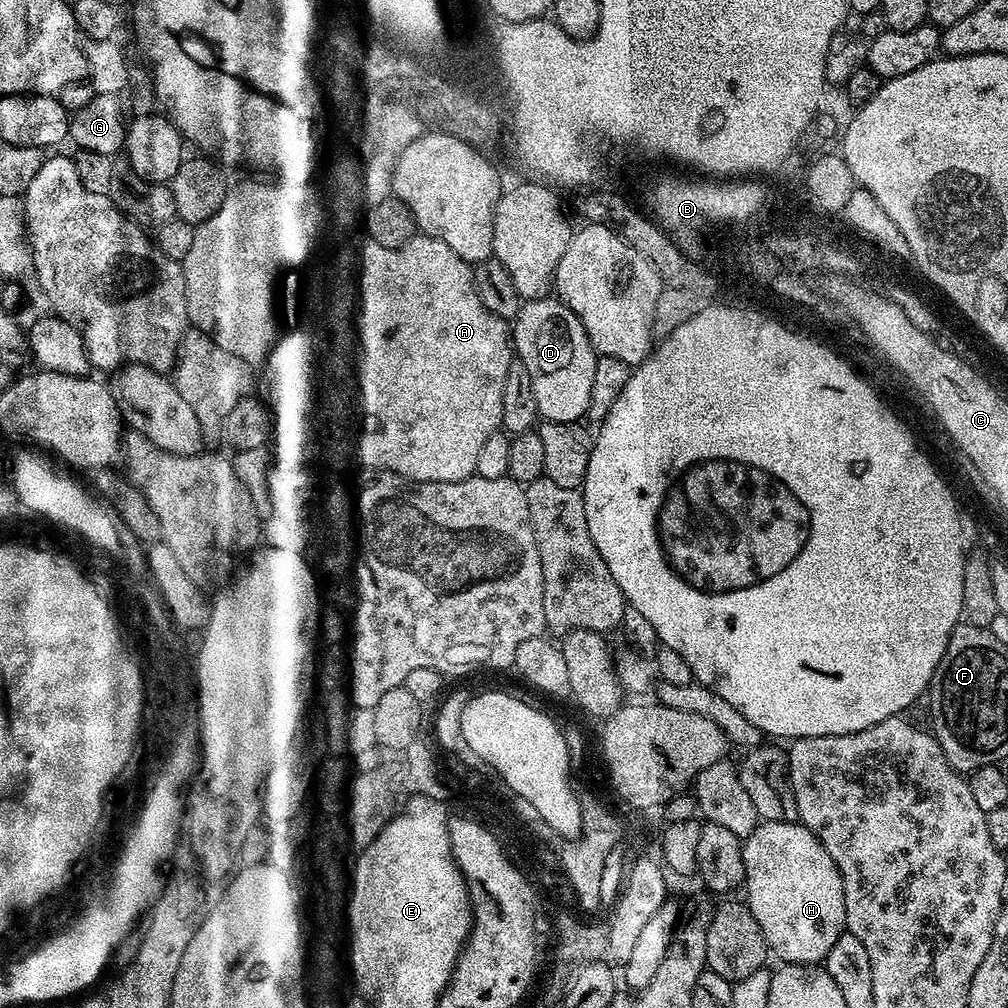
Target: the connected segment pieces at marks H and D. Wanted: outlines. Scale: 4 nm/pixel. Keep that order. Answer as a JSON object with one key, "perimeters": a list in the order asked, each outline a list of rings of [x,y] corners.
{"perimeters":[[[[770,822],[757,824],[749,836],[743,837],[744,883],[743,891],[748,891],[746,903],[754,914],[762,934],[766,938],[771,955],[781,956],[781,961],[790,964],[819,965],[830,954],[830,946],[846,931],[846,898],[842,890],[842,878],[834,858],[826,854],[822,842],[797,822]]],[[[559,298],[529,300],[521,303],[520,313],[518,313],[515,320],[511,321],[510,335],[515,355],[526,366],[526,370],[530,370],[530,382],[534,382],[534,399],[538,402],[538,410],[540,411],[541,417],[543,417],[545,421],[553,420],[554,422],[566,422],[567,424],[577,423],[577,421],[587,413],[588,407],[590,406],[590,386],[594,386],[594,366],[596,365],[596,357],[598,355],[596,349],[592,347],[590,338],[586,334],[586,330],[582,326],[579,318],[577,318]]]]}

